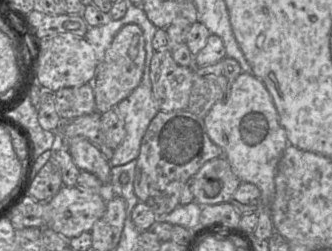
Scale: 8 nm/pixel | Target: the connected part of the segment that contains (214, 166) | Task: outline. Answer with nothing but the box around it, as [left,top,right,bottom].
[192,156,240,206]

